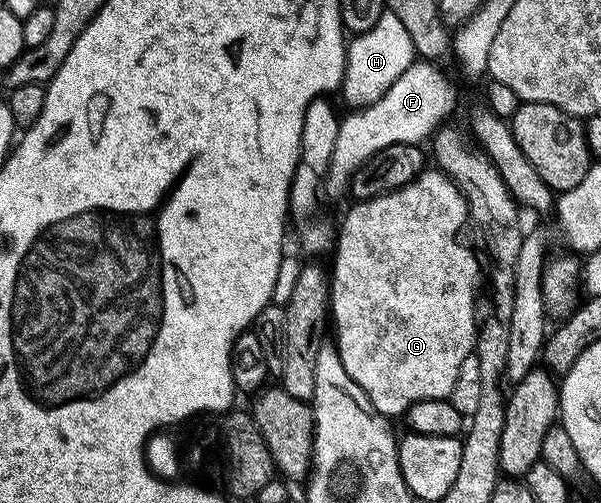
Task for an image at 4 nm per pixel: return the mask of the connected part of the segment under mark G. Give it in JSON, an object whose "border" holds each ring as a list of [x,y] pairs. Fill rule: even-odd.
{"border":[[[427,169],[415,182],[400,188],[391,194],[380,196],[376,200],[368,200],[351,205],[346,219],[342,222],[342,230],[336,234],[336,253],[334,258],[334,270],[332,268],[332,289],[330,301],[332,303],[332,326],[338,333],[336,345],[340,360],[344,360],[344,368],[348,376],[364,388],[368,400],[377,408],[384,417],[391,420],[406,416],[414,405],[422,401],[444,401],[452,396],[452,388],[456,388],[456,380],[460,380],[460,368],[464,360],[475,357],[478,345],[478,281],[483,281],[484,266],[478,263],[478,258],[462,243],[462,233],[468,230],[470,220],[470,209],[466,203],[466,197],[457,182],[447,178],[445,174],[437,169]]]}

